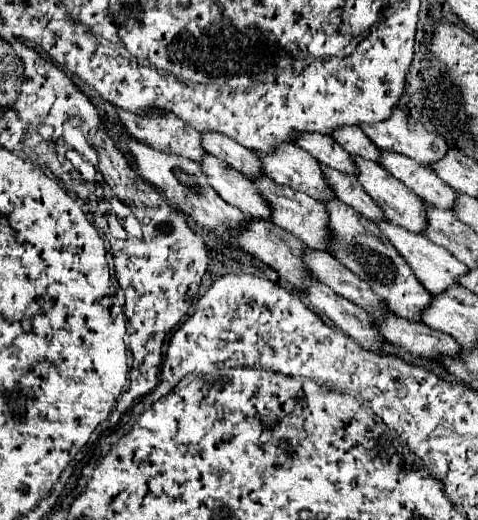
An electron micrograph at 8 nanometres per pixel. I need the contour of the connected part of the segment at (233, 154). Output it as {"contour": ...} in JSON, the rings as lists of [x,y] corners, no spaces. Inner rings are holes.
{"contour":[[[207,131],[205,135],[201,135],[201,143],[205,143],[207,153],[223,159],[227,165],[231,165],[233,169],[237,169],[247,177],[263,173],[261,163],[253,155],[253,151],[241,147],[235,139],[229,139],[227,135],[217,135],[215,131]]]}

